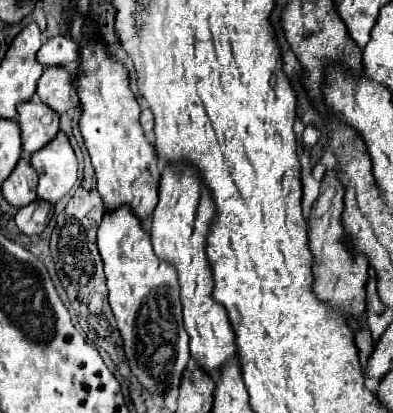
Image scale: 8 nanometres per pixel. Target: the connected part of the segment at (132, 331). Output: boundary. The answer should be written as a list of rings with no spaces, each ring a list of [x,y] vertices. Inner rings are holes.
[[[127,206],[117,208],[115,212],[105,212],[97,232],[97,246],[105,264],[109,304],[115,314],[117,330],[121,332],[123,338],[123,350],[129,360],[129,368],[147,392],[151,392],[153,396],[165,396],[173,388],[179,388],[183,370],[189,362],[189,336],[183,328],[183,318],[181,318],[177,274],[173,266],[165,264],[155,256],[147,230],[143,230],[137,216]]]

